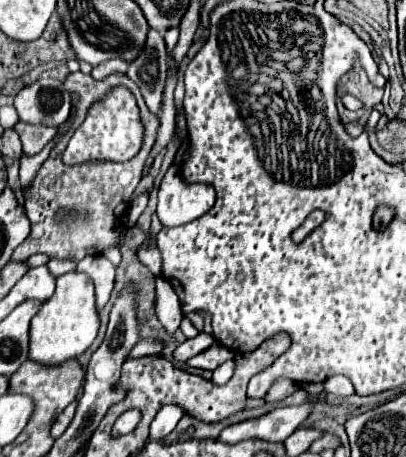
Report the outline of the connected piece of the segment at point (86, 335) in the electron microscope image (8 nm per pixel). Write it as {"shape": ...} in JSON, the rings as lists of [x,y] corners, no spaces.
{"shape":[[[68,272],[56,278],[56,292],[42,304],[30,324],[30,360],[42,364],[62,364],[78,358],[96,338],[100,326],[94,304],[94,284],[82,272]]]}

